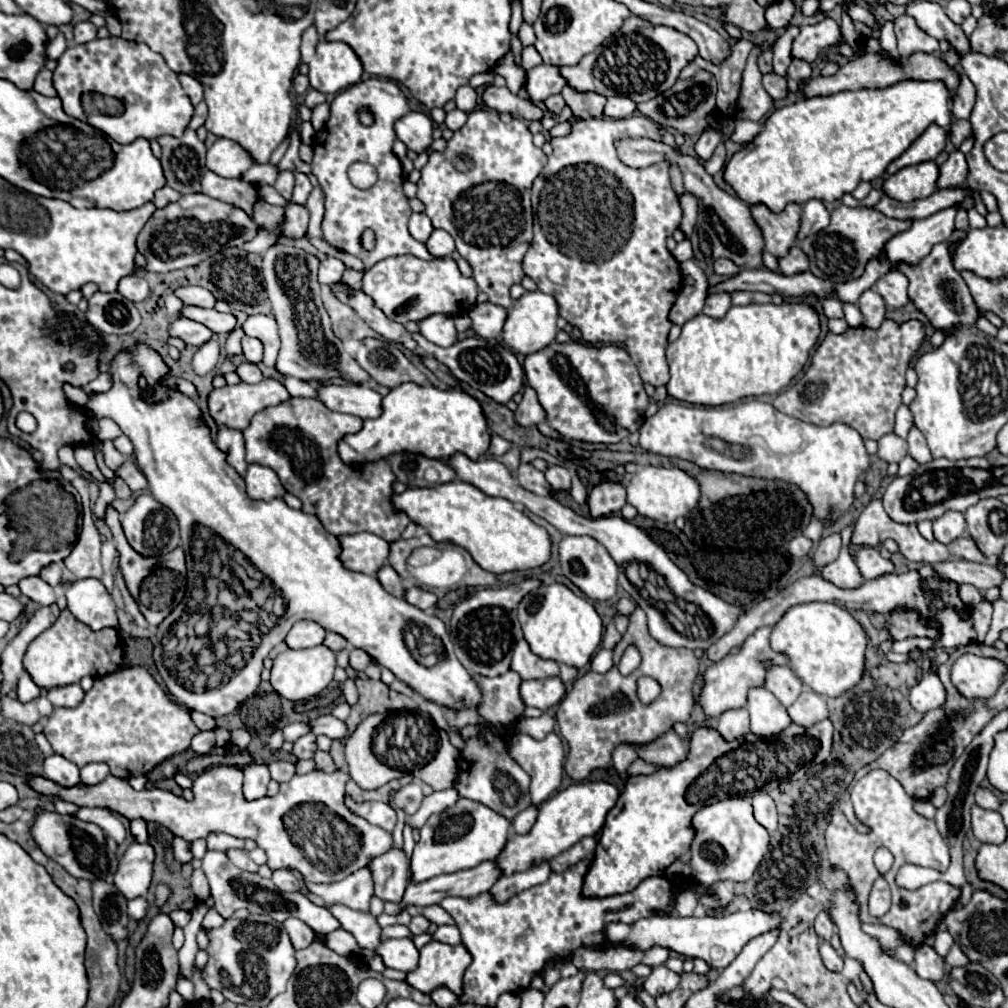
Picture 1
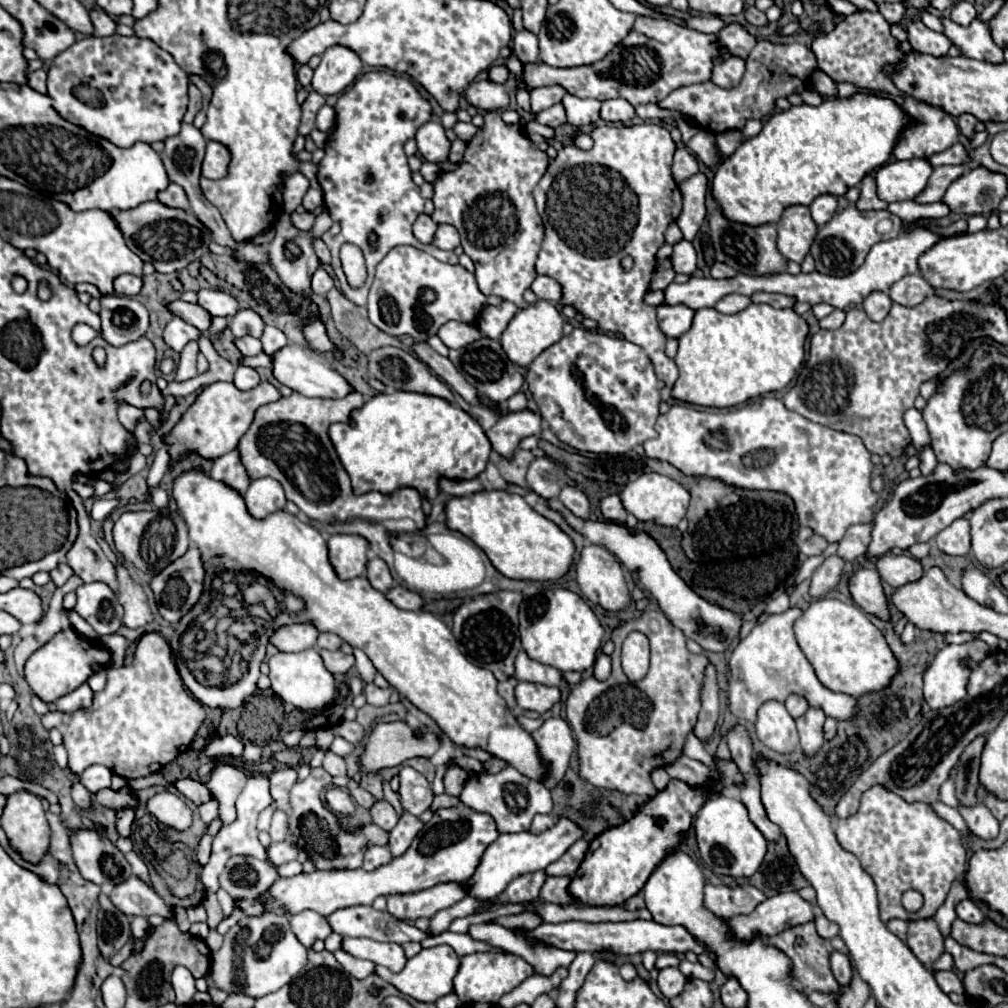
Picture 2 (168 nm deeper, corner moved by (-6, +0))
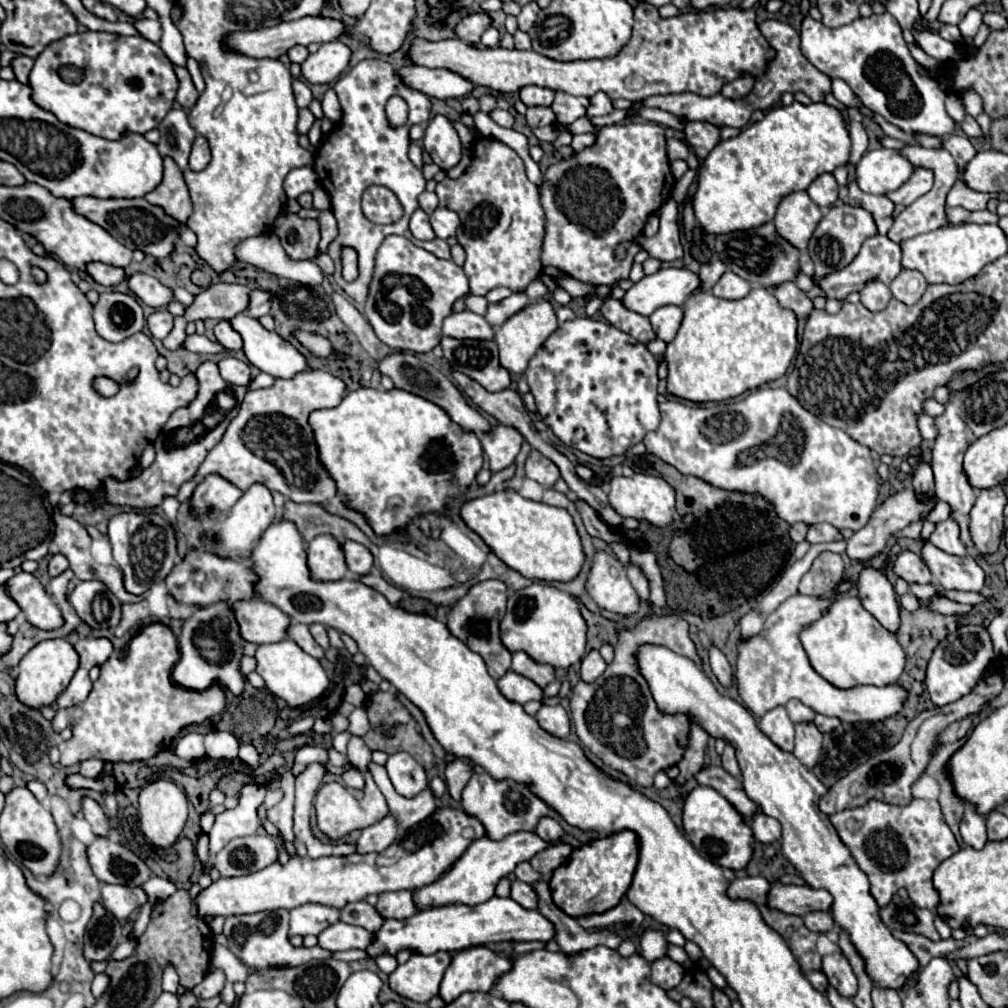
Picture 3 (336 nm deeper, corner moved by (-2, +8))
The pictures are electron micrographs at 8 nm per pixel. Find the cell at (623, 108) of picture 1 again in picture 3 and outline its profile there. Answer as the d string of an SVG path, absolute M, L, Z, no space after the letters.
M595 93L591 97L591 105L589 105L589 111L587 111L587 117L597 117L597 115L607 115L613 111L613 105L611 105L611 99L605 95L605 93Z

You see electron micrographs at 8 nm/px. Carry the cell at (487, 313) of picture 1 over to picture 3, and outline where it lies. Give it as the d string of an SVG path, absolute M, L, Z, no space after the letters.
M513 293L511 297L499 301L499 303L491 303L487 309L485 319L493 325L493 327L501 327L501 323L505 323L511 315L519 313L521 309L525 309L531 303L531 299L525 293Z

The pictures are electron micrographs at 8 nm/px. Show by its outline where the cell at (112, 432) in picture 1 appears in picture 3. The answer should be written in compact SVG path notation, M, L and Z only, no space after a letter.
M167 309L155 311L155 313L147 319L147 327L149 327L149 331L151 331L153 337L163 339L163 337L167 337L167 333L169 333L171 327L173 327L173 315L171 315Z

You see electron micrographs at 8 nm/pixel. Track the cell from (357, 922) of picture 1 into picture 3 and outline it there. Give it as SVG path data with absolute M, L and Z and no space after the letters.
M357 901L357 903L347 903L341 909L341 921L349 923L349 925L359 925L359 927L375 933L381 927L383 917L367 901Z

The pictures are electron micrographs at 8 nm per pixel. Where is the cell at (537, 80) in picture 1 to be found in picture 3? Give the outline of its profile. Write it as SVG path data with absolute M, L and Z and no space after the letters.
M523 87L521 89L521 101L527 107L537 107L537 105L549 107L553 103L553 95L555 93L551 89L545 89L545 87Z

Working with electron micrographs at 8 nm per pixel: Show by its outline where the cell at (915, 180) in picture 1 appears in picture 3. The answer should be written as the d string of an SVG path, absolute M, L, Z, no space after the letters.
M897 149L867 151L855 165L855 181L861 191L885 195L899 189L913 173L913 165Z

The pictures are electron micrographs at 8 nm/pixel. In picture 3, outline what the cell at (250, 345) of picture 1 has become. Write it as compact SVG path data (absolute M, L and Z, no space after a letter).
M219 321L213 331L215 331L217 341L219 341L225 349L229 349L229 351L239 351L239 349L243 347L243 341L241 341L239 333L235 333L227 321Z

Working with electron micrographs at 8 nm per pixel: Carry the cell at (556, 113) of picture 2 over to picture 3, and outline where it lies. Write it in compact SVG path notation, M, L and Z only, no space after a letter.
M529 107L525 113L525 119L527 119L527 125L535 129L535 127L551 125L555 121L555 115L549 107Z

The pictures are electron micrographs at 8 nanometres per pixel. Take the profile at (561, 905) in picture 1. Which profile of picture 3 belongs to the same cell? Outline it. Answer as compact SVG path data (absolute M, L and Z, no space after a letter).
M469 947L457 951L443 975L439 997L445 1003L451 1003L465 991L487 993L495 979L509 969L509 955L497 955L485 947Z

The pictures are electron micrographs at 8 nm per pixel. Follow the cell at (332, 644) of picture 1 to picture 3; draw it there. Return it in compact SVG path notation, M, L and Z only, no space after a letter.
M313 623L309 625L309 631L313 635L313 639L323 647L323 649L329 649L329 637L327 637L327 631L325 631L325 625L319 625L319 623Z

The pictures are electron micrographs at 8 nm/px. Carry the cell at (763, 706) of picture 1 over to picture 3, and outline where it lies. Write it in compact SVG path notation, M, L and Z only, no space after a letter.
M775 707L759 719L759 729L783 751L793 751L793 721L785 707Z

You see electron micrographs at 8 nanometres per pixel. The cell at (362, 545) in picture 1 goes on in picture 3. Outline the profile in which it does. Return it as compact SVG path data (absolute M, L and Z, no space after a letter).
M319 535L309 543L307 563L313 579L317 581L339 581L347 575L341 545L329 535Z

